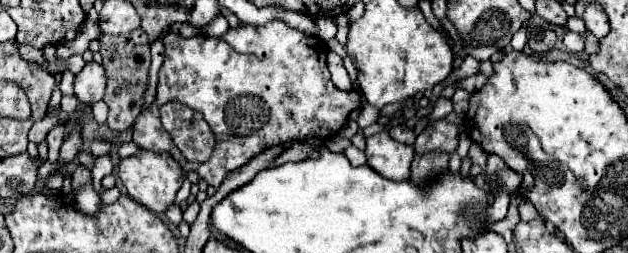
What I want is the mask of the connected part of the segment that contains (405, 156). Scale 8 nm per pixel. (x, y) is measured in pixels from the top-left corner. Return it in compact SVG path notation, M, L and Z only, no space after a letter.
M381 131L367 139L367 165L379 171L387 179L409 181L411 177L411 161L415 151L411 145L399 143L389 137L387 131Z

